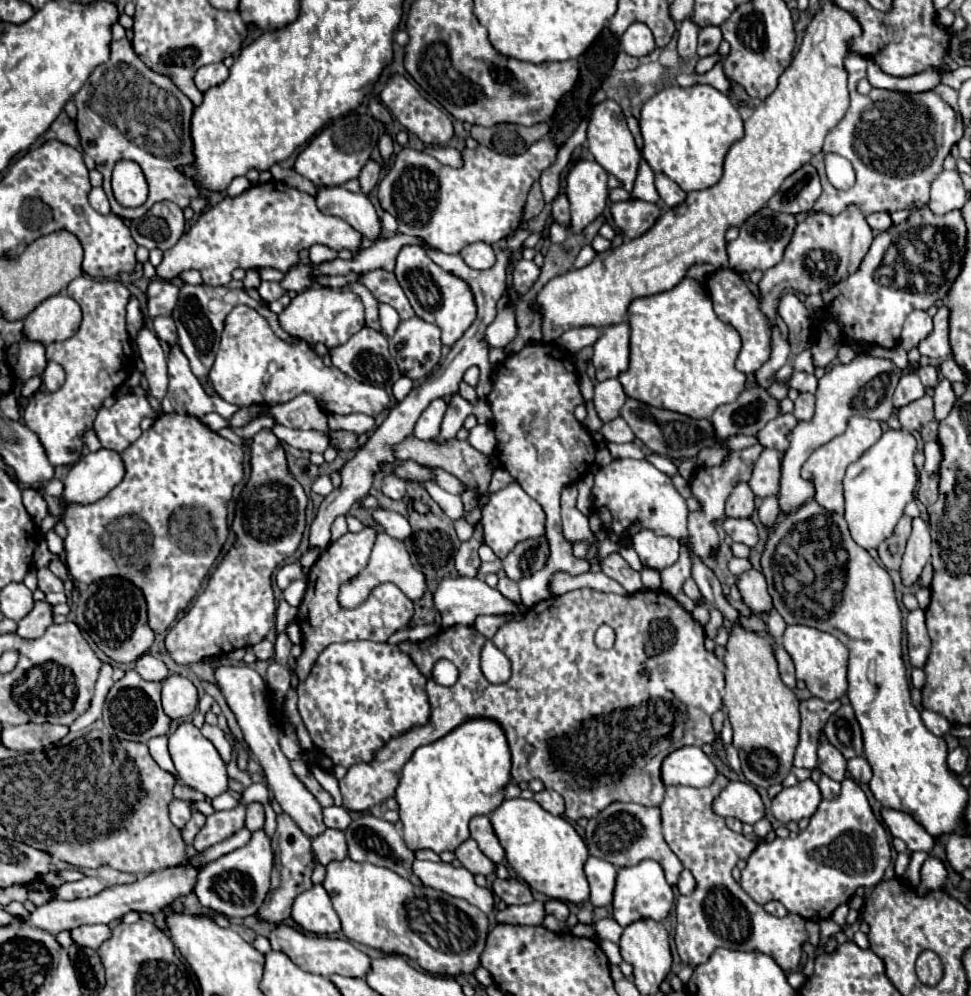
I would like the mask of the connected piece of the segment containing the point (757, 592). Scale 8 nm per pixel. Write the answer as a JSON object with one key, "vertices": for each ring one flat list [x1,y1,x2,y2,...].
{"vertices":[[749,570,749,572,743,572,739,576,739,592,743,596,743,602,753,610,753,612,771,612,773,608,773,600,767,592,767,582,765,582,765,576,757,570]]}

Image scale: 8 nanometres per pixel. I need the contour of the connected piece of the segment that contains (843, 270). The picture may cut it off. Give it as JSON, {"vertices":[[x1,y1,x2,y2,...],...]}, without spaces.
{"vertices":[[851,206,849,210,837,216,809,214,805,222,797,224,793,242,789,242,783,260,777,266,763,272,763,278,759,282,761,310,765,312,769,322,775,320,779,296,785,288,795,288,805,296,821,294,829,290,833,284,845,280,859,268,871,242,873,242,873,232,869,230,869,224,865,222,861,210,857,210,855,206]]}

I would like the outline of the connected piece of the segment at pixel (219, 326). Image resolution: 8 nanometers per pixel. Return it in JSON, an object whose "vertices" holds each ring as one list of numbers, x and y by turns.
{"vertices":[[191,284,181,286,179,304,173,312,173,318,177,324,177,332,179,332,179,346,181,346,183,354,189,358,193,374,201,382,207,380,207,374,209,374,213,360,215,360,215,354,219,350,219,340,221,340,225,316,229,314,229,310,233,310,233,306,239,306,239,304,247,304,253,308,259,306,259,302,249,298,245,294,245,290,227,288,227,286,213,288,213,286,205,286,205,284,203,286,191,286]]}

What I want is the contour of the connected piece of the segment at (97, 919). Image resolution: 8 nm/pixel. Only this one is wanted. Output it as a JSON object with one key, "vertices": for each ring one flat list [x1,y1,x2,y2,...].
{"vertices":[[179,864,175,868,151,872,145,878,137,880,135,884,109,886,109,890,103,890,101,894,97,894,93,898,79,898,79,900,69,900,69,902,67,900,51,900,45,906,37,906,37,910,31,912,31,916,23,924,47,930,49,934,57,934,61,930,73,930,83,924,113,924,113,922,121,920,121,916,127,914,129,910,155,914,155,912,165,910,175,898,181,898,181,896,193,892,195,880,197,880,197,870,193,870,191,866]]}

